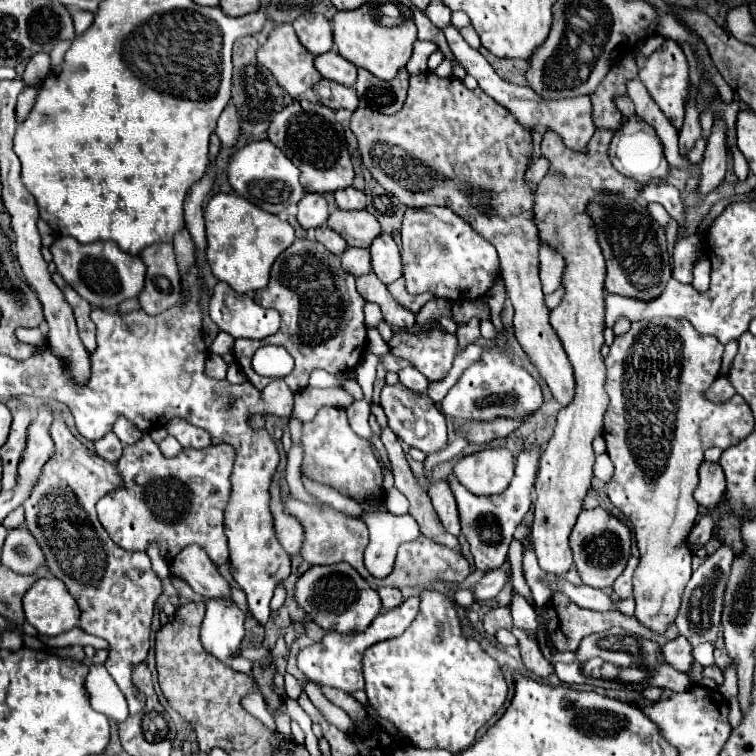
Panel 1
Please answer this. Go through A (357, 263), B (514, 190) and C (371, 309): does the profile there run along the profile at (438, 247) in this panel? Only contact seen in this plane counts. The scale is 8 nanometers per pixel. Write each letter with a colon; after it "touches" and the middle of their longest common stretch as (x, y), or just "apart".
A: apart
B: touches (469, 225)
C: apart

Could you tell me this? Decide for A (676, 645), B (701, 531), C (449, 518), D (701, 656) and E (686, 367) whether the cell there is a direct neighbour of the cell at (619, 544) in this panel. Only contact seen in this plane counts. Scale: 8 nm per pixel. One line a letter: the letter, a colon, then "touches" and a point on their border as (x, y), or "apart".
A: apart
B: apart
C: apart
D: apart
E: touches (630, 528)

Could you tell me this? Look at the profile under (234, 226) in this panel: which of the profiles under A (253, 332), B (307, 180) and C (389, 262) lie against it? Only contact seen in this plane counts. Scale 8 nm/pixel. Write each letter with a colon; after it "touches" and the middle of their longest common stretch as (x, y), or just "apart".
A: touches (233, 288)
B: apart
C: apart

